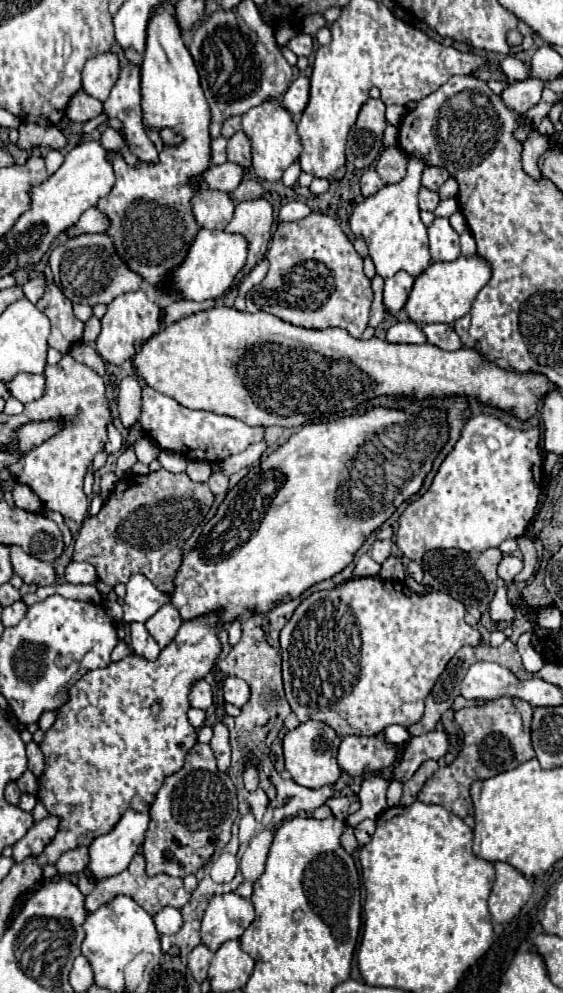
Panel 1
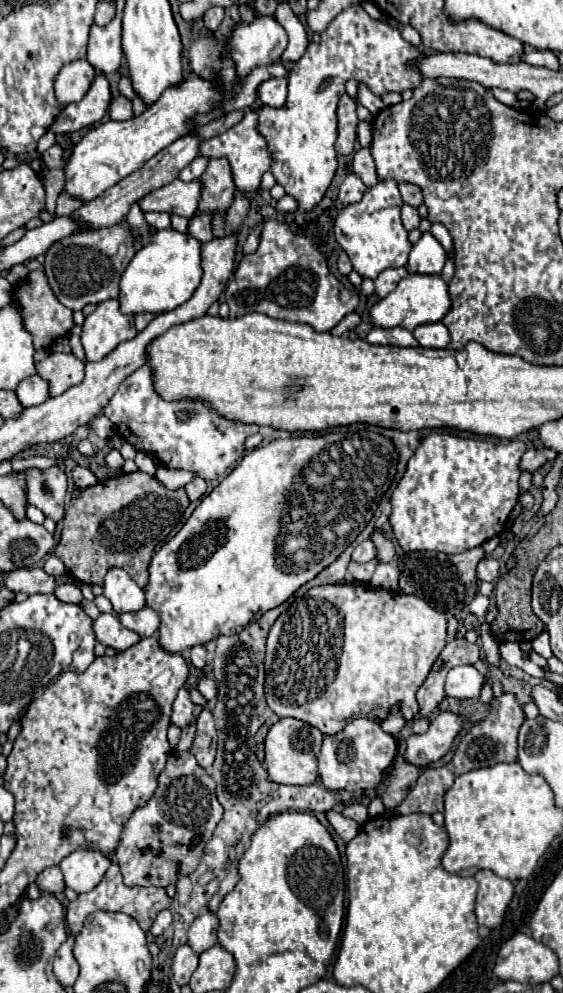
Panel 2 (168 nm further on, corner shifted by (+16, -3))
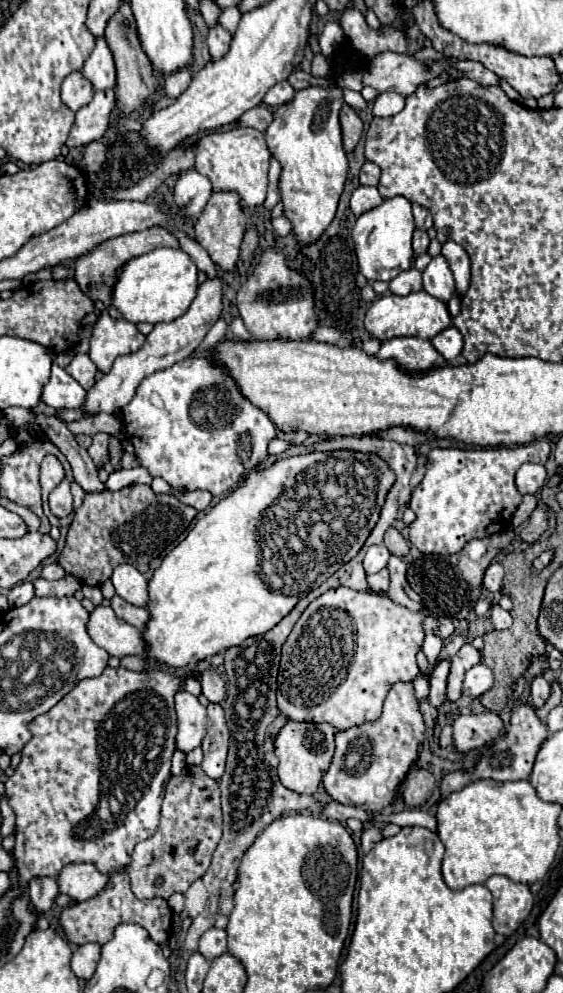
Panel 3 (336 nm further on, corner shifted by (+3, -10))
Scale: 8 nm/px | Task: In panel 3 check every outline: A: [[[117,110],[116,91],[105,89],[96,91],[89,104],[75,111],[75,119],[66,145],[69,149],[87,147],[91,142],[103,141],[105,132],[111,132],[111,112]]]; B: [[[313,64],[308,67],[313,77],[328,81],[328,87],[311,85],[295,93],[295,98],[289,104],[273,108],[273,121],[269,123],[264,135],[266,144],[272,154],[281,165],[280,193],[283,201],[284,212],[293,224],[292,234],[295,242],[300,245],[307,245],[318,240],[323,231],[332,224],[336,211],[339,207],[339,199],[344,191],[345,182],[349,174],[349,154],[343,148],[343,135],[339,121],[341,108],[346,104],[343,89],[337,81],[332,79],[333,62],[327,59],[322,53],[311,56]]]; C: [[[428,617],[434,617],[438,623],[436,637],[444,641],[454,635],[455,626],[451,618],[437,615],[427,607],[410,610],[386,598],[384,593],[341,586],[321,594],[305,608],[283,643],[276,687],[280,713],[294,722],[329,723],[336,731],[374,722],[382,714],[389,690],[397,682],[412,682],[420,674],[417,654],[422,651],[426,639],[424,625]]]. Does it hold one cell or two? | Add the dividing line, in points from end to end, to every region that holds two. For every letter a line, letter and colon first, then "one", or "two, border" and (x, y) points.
A: one
B: one
C: one

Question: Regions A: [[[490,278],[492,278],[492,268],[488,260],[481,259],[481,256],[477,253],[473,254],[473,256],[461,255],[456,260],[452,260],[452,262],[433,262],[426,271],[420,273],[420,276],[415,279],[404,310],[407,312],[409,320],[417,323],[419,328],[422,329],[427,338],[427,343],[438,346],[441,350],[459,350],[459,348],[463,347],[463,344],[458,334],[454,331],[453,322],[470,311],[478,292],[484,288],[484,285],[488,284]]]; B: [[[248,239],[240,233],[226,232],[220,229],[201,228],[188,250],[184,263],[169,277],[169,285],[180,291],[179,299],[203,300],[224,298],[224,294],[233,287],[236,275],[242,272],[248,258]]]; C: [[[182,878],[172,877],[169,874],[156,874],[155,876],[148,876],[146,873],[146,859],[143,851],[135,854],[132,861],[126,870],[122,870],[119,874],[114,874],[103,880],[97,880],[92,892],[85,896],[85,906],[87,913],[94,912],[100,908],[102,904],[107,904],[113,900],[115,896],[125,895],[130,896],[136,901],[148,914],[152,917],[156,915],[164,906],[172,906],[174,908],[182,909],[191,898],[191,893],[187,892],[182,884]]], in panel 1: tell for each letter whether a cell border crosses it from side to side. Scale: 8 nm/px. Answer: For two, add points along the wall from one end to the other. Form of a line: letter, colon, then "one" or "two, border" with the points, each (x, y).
A: two, border (419, 325), (430, 322), (452, 325)
B: one
C: one

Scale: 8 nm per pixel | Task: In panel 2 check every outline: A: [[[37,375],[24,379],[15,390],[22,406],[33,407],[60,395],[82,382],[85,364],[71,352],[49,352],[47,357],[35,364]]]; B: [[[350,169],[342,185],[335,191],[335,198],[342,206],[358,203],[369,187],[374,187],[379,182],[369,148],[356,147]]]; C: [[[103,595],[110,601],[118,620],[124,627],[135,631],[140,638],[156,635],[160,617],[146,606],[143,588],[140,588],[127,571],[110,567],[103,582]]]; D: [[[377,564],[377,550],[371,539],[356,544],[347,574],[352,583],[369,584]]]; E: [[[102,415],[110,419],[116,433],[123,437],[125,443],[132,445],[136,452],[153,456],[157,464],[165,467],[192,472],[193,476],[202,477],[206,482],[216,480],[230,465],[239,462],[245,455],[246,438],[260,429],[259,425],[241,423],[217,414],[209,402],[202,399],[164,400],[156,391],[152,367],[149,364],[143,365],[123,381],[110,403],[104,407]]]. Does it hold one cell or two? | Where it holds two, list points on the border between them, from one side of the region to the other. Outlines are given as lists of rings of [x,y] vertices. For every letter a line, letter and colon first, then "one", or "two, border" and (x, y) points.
A: two, border (37, 374), (48, 382), (48, 390), (51, 395)
B: two, border (350, 170), (359, 179), (368, 188)
C: two, border (145, 606), (132, 612), (120, 612), (118, 614)
D: two, border (376, 558), (374, 557), (366, 562), (351, 561)
E: one

